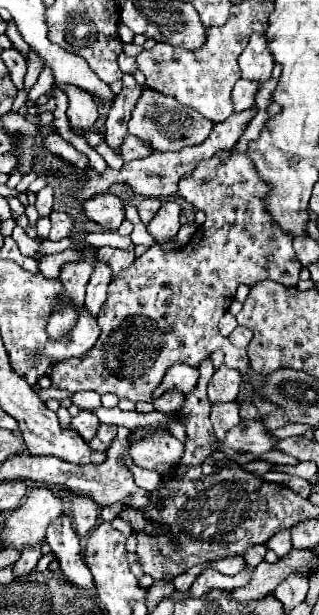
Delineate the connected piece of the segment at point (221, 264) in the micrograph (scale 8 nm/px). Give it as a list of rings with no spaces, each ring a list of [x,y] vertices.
[[[235,149],[219,151],[219,155],[205,159],[203,163],[199,163],[199,167],[195,167],[195,173],[185,175],[185,179],[179,181],[179,195],[191,201],[191,205],[195,209],[201,209],[207,217],[195,233],[199,237],[193,235],[193,239],[185,247],[169,253],[161,251],[159,245],[149,247],[141,257],[135,259],[131,267],[123,269],[109,283],[107,301],[97,317],[101,335],[95,347],[85,357],[71,357],[55,363],[49,375],[53,387],[65,389],[69,393],[115,393],[121,399],[151,403],[155,389],[161,385],[163,375],[171,365],[191,363],[193,367],[199,367],[203,359],[209,359],[213,349],[223,349],[225,365],[231,369],[239,369],[241,377],[249,373],[247,351],[231,345],[229,339],[223,339],[223,335],[219,333],[219,319],[227,313],[239,283],[251,287],[257,281],[271,279],[287,287],[297,285],[301,263],[295,257],[293,241],[289,239],[289,235],[283,235],[279,225],[275,225],[271,221],[271,215],[265,211],[263,197],[267,195],[267,185],[259,179],[251,159],[245,153],[237,153]]]

